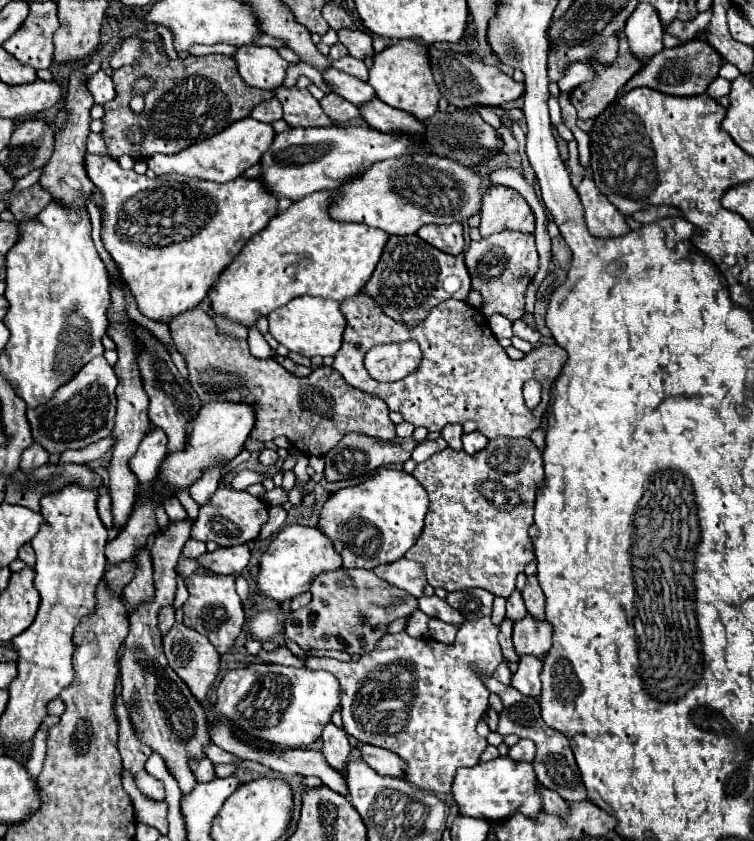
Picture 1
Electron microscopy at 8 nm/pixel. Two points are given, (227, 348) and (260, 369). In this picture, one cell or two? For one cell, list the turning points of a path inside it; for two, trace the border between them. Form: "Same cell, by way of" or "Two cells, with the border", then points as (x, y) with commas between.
Same cell, by way of (240, 360)

